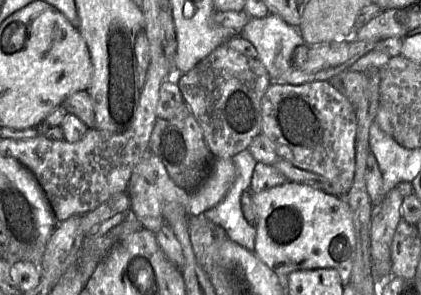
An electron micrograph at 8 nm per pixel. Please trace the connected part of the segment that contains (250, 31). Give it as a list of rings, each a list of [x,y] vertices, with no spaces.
[[[280,16],[251,18],[240,35],[258,51],[258,58],[268,70],[271,81],[289,69],[294,49],[305,43],[299,30],[288,25]]]

